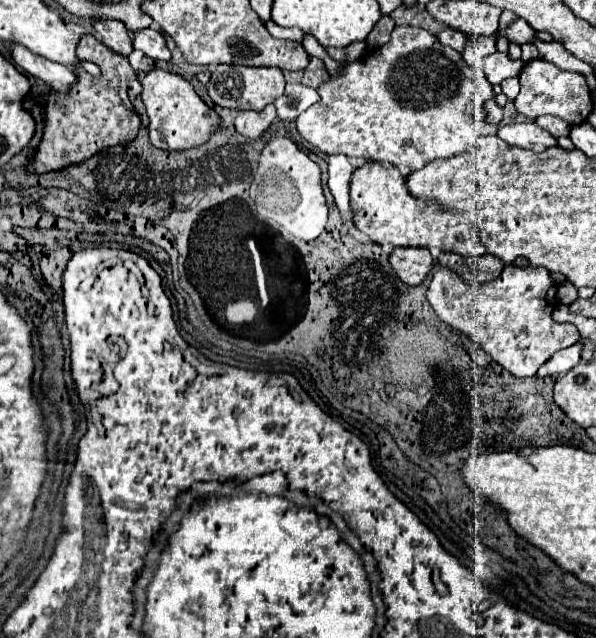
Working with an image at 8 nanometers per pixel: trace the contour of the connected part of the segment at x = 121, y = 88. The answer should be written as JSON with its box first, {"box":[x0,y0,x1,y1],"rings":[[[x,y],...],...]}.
{"box":[25,34,141,174],"rings":[[[91,34],[79,38],[77,58],[79,62],[87,60],[97,64],[101,68],[101,76],[93,78],[89,76],[89,72],[77,70],[75,66],[71,70],[77,76],[77,82],[71,88],[67,88],[65,92],[47,92],[41,98],[37,98],[37,104],[43,106],[45,128],[39,146],[25,168],[29,174],[57,172],[67,166],[81,164],[89,156],[101,152],[103,148],[133,142],[133,138],[139,132],[141,120],[127,96],[129,84],[137,78],[129,60],[125,56],[111,52],[103,42],[99,42]]]}

